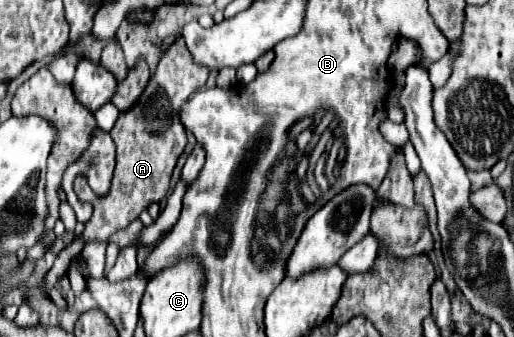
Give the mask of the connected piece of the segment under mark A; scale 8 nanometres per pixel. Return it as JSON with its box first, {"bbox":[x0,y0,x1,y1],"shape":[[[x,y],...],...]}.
{"bbox":[43,37,209,293],"shape":[[[181,37],[175,39],[175,43],[169,45],[169,49],[163,53],[155,73],[151,75],[137,103],[131,109],[119,113],[119,119],[111,129],[111,137],[117,145],[117,165],[109,195],[95,197],[93,201],[95,211],[93,217],[89,219],[89,225],[85,225],[85,231],[81,236],[75,238],[57,255],[53,267],[43,275],[45,293],[49,293],[57,279],[67,273],[70,260],[81,252],[89,239],[107,241],[115,231],[135,221],[139,213],[149,207],[151,201],[161,201],[167,195],[173,167],[187,145],[187,133],[185,125],[181,123],[179,111],[183,103],[205,85],[207,73],[209,73],[207,67],[199,67],[193,63]]]}

